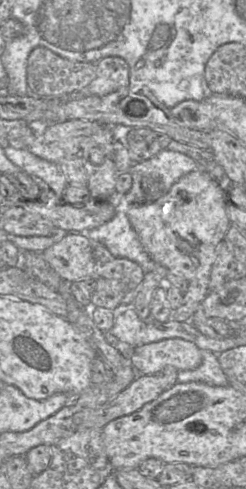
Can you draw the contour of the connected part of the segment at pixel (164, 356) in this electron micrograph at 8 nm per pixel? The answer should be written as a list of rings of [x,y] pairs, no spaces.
[[[180,338],[129,348],[129,359],[139,374],[156,374],[167,366],[193,370],[202,362],[202,351],[193,342]]]

